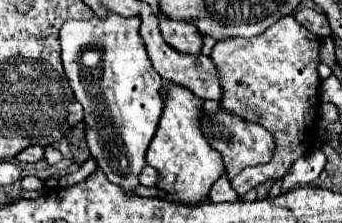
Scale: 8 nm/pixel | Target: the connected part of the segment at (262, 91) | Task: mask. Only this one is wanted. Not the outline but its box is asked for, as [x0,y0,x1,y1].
[212,16,320,196]

